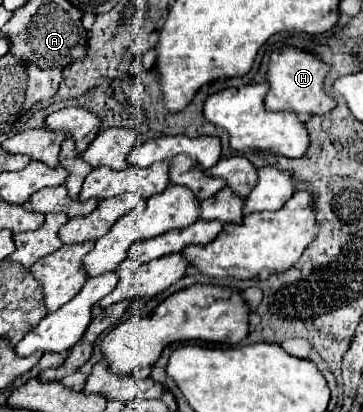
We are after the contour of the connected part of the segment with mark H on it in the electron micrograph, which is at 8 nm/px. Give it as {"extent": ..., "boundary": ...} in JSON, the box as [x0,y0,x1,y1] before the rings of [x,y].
{"extent":[266,47,336,115],"boundary":[[[280,47],[270,57],[268,67],[268,83],[270,91],[266,95],[266,109],[268,111],[296,111],[324,115],[336,107],[336,101],[324,91],[324,79],[328,75],[328,65],[318,61],[312,53],[298,49],[298,47]]]}

